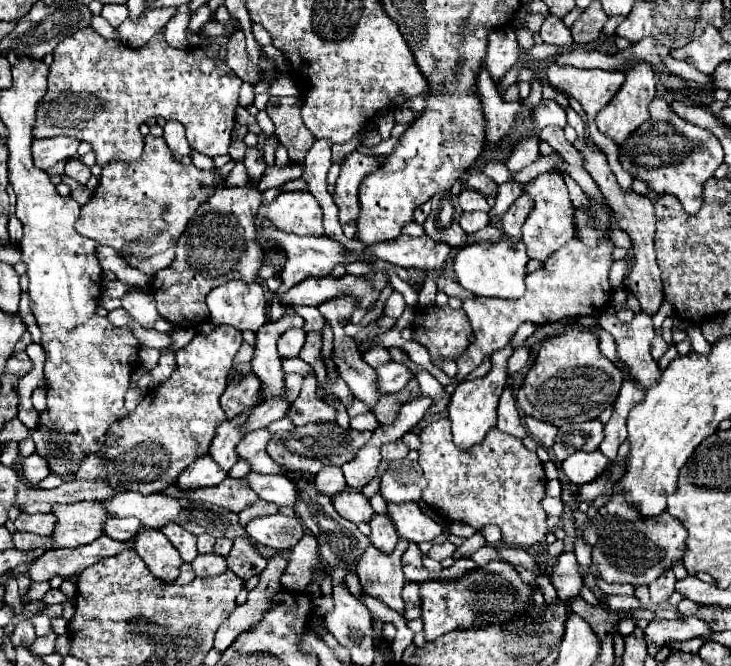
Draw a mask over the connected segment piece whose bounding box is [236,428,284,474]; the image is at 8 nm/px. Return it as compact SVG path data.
M258 430L248 432L236 446L236 454L240 460L246 460L250 464L250 472L258 474L282 474L282 466L276 464L266 454L266 444L270 440L270 430Z

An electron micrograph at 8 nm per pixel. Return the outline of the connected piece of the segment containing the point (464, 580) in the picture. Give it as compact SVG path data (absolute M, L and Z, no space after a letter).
M492 560L482 568L474 568L456 580L428 580L420 584L422 596L422 620L426 640L440 638L458 628L486 628L506 626L514 618L524 616L534 600L532 586L526 584L516 568L508 562Z

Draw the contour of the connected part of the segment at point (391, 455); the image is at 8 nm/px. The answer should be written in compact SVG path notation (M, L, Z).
M398 440L398 442L390 442L390 444L384 444L382 448L380 448L380 454L382 454L382 458L384 460L396 460L396 458L406 458L406 454L408 454L408 448L402 444L402 440Z

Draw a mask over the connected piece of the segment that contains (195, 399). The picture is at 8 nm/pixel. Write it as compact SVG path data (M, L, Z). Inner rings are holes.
M220 326L218 330L214 330L212 334L196 334L192 338L192 342L188 346L184 346L182 350L176 352L176 370L172 374L172 378L168 382L164 382L162 386L158 386L158 394L150 392L146 394L146 398L134 408L134 412L130 412L128 416L116 420L106 434L106 444L102 446L100 454L88 454L84 460L78 462L78 472L76 474L66 474L66 476L58 476L58 474L50 474L48 478L44 478L38 486L40 488L54 488L60 482L72 482L72 480L90 480L90 482L106 482L112 488L124 488L124 490L134 490L140 494L152 494L152 492L162 492L166 490L170 484L176 482L178 474L190 466L198 456L208 452L210 440L214 438L216 426L220 422L226 420L224 410L220 408L220 394L224 392L226 384L228 384L228 376L232 370L232 360L238 352L242 344L242 334L236 328L230 326ZM152 448L162 448L164 456L160 458L160 462L156 462L156 458L152 456Z

